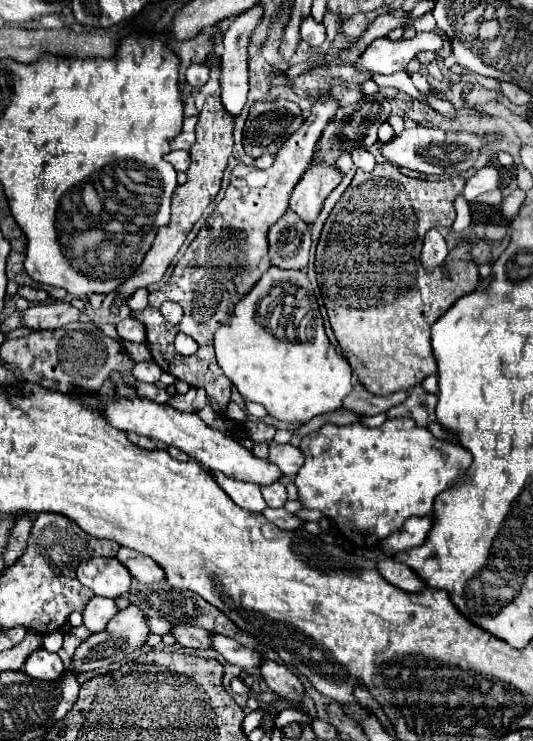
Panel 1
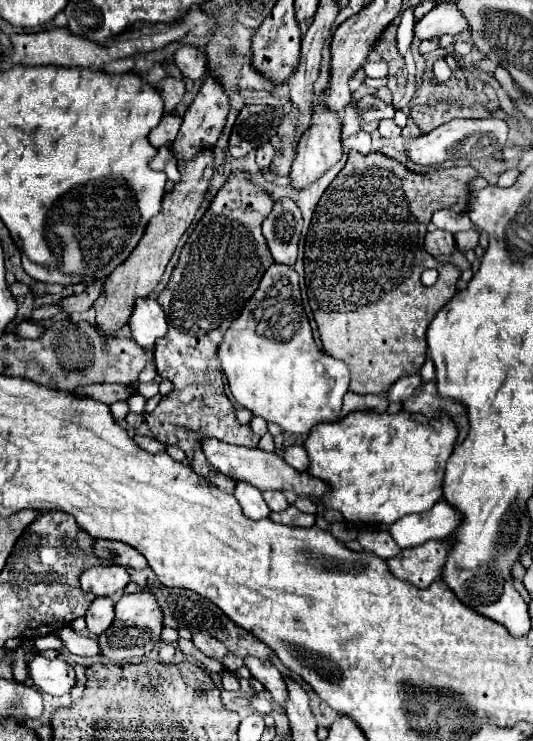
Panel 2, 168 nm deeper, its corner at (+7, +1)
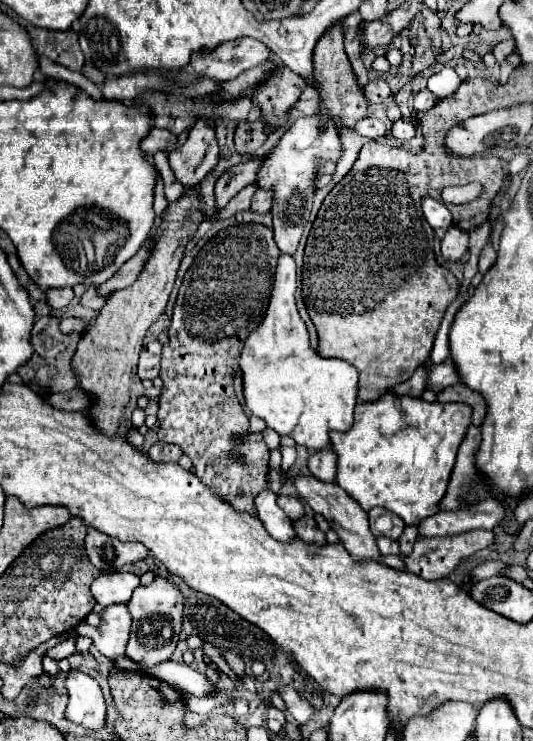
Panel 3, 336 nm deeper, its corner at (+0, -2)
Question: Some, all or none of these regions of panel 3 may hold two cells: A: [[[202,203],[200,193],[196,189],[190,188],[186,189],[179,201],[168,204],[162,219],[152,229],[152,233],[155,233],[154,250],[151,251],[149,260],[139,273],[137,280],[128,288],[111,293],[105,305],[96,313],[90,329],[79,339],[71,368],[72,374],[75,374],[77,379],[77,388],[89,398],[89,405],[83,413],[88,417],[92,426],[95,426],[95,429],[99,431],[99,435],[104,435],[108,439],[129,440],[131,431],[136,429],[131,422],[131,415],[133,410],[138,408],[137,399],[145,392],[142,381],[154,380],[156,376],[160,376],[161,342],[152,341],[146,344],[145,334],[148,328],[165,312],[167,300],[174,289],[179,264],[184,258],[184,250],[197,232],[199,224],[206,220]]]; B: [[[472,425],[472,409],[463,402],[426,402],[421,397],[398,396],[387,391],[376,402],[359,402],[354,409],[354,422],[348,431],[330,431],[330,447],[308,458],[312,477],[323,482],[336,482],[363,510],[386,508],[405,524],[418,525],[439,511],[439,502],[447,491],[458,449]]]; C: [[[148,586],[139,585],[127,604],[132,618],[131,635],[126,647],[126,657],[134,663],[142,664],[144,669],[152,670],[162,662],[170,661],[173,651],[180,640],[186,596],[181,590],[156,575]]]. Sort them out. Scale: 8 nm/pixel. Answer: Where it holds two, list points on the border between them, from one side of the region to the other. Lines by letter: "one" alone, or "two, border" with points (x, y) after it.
A: two, border (144, 342), (141, 345), (137, 359), (137, 374), (142, 380)
B: two, border (331, 446), (337, 459), (336, 481)
C: one

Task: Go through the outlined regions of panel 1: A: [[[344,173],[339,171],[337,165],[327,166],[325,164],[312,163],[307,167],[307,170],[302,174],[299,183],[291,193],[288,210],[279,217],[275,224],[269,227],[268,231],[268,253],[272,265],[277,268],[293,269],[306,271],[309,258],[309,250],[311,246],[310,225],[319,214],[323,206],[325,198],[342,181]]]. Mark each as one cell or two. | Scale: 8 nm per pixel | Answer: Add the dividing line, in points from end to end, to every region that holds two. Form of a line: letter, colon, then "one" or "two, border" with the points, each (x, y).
A: two, border (288, 209), (291, 208), (309, 225)

